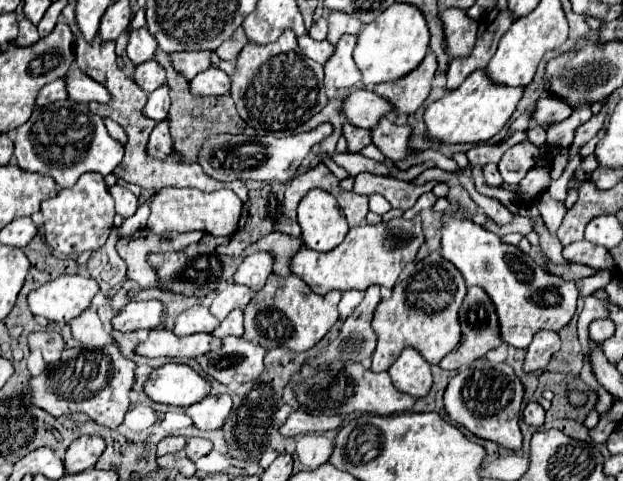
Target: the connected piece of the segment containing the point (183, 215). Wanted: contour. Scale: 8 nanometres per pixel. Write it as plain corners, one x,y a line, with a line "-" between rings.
165,187
154,195
150,209
152,211
150,211
150,217
148,217
148,229
152,233
202,231
202,233
208,233
208,235
214,235
214,237
220,237
220,235
228,237
238,227
238,219
240,219
240,211
242,211
242,201
230,189
202,193
202,191
190,187
181,189

